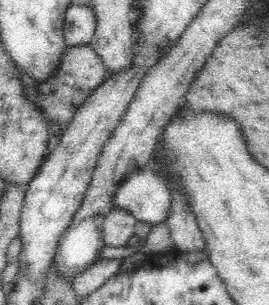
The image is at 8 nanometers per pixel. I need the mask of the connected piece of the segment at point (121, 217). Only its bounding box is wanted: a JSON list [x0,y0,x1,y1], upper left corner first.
[103,208,135,247]

